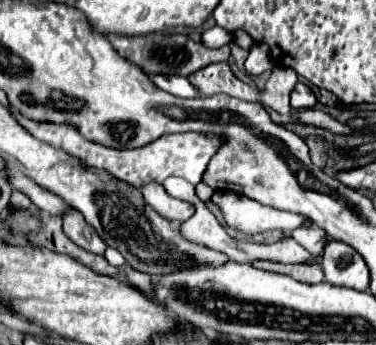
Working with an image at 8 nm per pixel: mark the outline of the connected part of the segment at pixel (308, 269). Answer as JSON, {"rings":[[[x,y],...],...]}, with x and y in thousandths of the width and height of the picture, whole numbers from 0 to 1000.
{"rings":[[[835,742],[835,748],[840,754],[819,759],[819,765],[745,765],[745,759],[723,759],[723,754],[681,754],[681,777],[766,794],[782,812],[798,812],[814,823],[846,823],[862,812],[862,794],[851,788],[851,742]]]}

